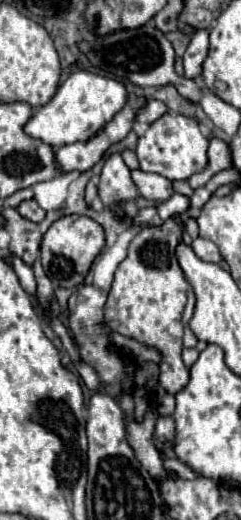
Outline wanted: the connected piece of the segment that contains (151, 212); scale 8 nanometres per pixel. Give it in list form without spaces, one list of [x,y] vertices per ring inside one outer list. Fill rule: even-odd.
[[[148,206],[148,208],[142,208],[140,214],[134,218],[134,226],[144,226],[146,222],[152,222],[158,218],[158,210],[156,206]]]

